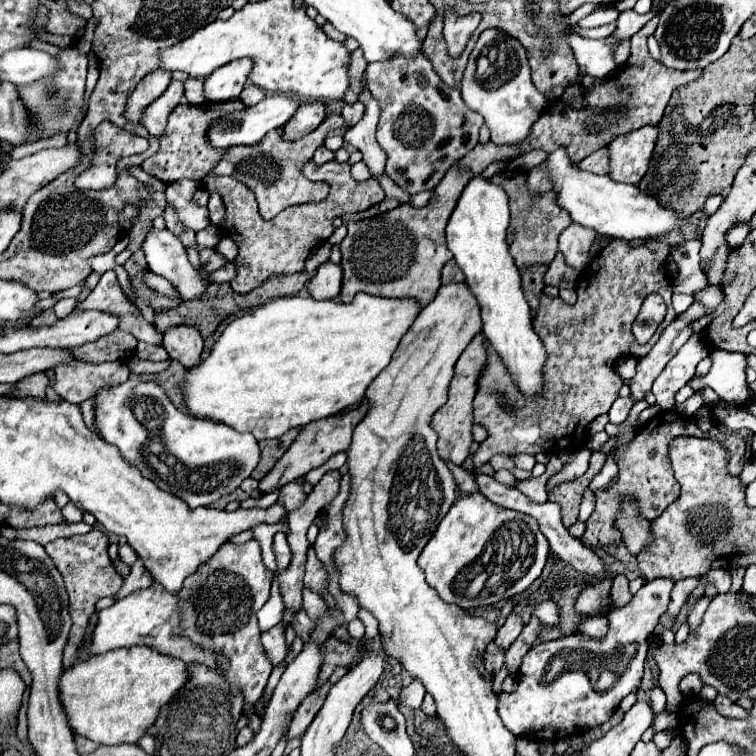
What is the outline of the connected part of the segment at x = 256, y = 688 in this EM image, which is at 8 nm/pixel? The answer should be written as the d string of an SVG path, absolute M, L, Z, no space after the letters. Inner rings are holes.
M255 538L245 544L223 544L195 574L187 576L177 594L153 582L149 588L135 590L101 610L91 652L103 654L115 648L143 644L181 658L187 664L205 666L215 666L219 656L225 656L229 662L223 664L223 672L231 694L243 694L245 706L253 706L261 698L273 670L257 626L257 612L269 598L271 580L273 574L265 568Z

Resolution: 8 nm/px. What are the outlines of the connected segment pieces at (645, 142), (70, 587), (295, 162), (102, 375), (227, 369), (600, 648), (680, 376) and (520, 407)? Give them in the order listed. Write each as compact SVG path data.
M643 126L615 138L611 150L611 178L615 182L637 184L649 168L653 148L659 136L659 126Z
M91 530L87 534L71 536L71 538L59 538L45 546L49 558L53 560L55 568L61 572L61 576L65 580L65 588L69 594L69 610L71 610L71 618L73 618L69 646L63 654L65 668L71 668L77 664L79 648L83 644L83 638L85 638L85 632L89 626L89 618L95 614L97 600L103 596L115 596L123 586L123 578L115 572L115 568L109 560L107 546L109 546L109 540L101 530Z
M329 116L317 130L311 134L299 138L299 140L285 140L283 130L271 130L263 142L257 142L255 146L233 146L221 162L213 168L213 174L219 176L233 176L235 180L243 182L249 186L251 192L255 192L259 210L263 218L277 216L281 210L295 206L295 204L305 204L305 202L321 202L329 194L329 184L325 182L311 182L309 178L303 176L301 168L307 164L307 160L313 158L313 152L323 144L323 140L337 128L341 128L345 122L341 116Z
M75 362L67 366L55 368L55 392L69 402L81 404L83 400L91 398L99 388L113 386L125 382L129 378L129 368L125 362L103 362L103 364L89 364L89 362Z
M355 294L353 302L343 304L343 302L335 302L335 300L315 300L315 298L307 298L307 296L281 296L275 298L259 308L255 308L253 312L235 318L225 330L223 334L217 338L211 356L205 358L199 368L189 370L187 372L187 380L185 380L185 388L183 388L183 396L185 396L185 404L189 408L191 414L195 416L209 416L215 420L225 422L227 426L235 428L237 432L251 432L255 436L255 440L267 440L267 438L279 438L283 436L287 430L291 428L303 428L309 422L339 414L341 410L349 408L349 406L359 406L365 400L365 390L371 384L371 380L389 364L395 348L401 342L401 336L411 328L411 324L415 322L415 318L419 316L421 306L415 298L383 298L383 296L371 296L371 294Z
M671 578L647 582L627 606L611 612L609 632L603 638L575 632L559 640L535 644L519 668L517 690L513 694L499 694L499 716L503 724L515 736L549 732L551 740L557 742L557 738L577 736L607 722L621 700L641 688L649 648L647 638L659 616L667 610L673 586L675 582Z
M693 334L655 380L653 384L653 394L657 398L655 404L663 410L671 410L675 406L677 390L683 388L695 376L695 366L709 354L710 351L701 340L701 336Z
M611 240L589 264L591 276L587 286L579 286L575 306L565 304L561 298L543 294L539 314L533 320L535 332L547 348L545 386L537 400L527 400L511 386L507 370L499 356L487 344L487 368L479 378L479 390L473 400L475 422L489 430L487 440L473 456L475 466L485 464L495 454L539 454L577 450L587 440L587 426L601 414L607 414L625 384L615 372L619 356L645 356L659 340L663 328L647 344L637 344L631 334L631 324L645 300L653 292L667 288L667 324L675 320L671 308L671 276L665 268L669 246L661 240L651 240L645 246L629 248L623 240Z

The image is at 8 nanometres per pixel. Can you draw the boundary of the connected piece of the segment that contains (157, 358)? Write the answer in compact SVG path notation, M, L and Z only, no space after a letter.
M139 342L137 348L135 348L135 354L141 358L141 360L153 360L153 362L163 362L163 360L169 360L169 354L163 346L155 346L155 344L145 344L145 342Z

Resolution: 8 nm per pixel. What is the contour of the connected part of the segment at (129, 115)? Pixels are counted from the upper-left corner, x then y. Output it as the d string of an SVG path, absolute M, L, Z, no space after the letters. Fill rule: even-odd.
M157 68L153 72L149 72L143 82L139 82L135 86L135 90L131 92L131 96L127 98L127 106L125 106L125 118L131 124L141 124L143 112L145 108L155 102L169 86L171 82L171 72Z

